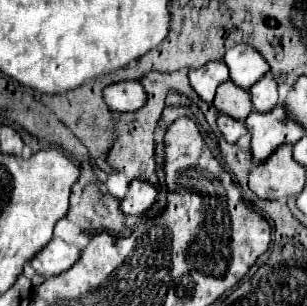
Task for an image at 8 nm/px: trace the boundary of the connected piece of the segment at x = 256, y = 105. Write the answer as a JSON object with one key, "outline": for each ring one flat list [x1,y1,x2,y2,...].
{"outline":[[265,75,263,79,259,79,251,89,249,89,249,95,251,95,251,103,253,103,253,109,259,111,259,113,267,113,271,111,277,103,279,103,279,95,277,95,277,83,271,75]]}

